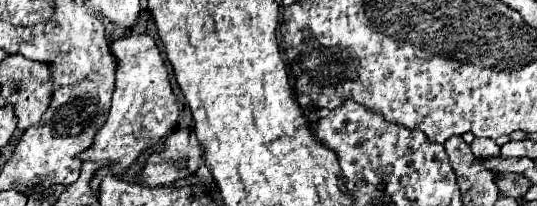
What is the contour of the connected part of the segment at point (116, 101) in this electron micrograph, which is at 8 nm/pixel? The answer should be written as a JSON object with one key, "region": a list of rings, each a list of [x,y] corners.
{"region":[[[124,35],[110,43],[112,53],[118,57],[118,71],[116,71],[116,89],[112,95],[112,107],[108,113],[108,121],[96,133],[94,145],[80,153],[80,159],[86,161],[110,161],[112,167],[104,167],[92,179],[92,187],[100,185],[104,175],[120,175],[126,171],[144,149],[156,145],[174,125],[178,119],[178,103],[172,93],[168,71],[162,59],[162,53],[150,35]]]}

